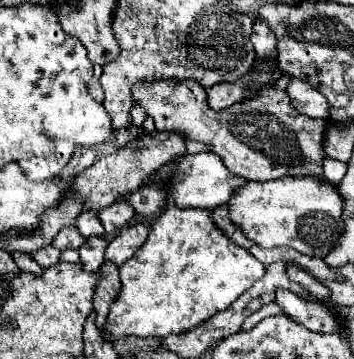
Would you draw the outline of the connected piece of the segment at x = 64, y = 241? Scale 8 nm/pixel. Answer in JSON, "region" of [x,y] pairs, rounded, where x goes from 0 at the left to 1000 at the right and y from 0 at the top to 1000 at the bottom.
{"region":[[[184,632],[178,643],[167,643],[167,655],[155,655],[144,682],[184,699],[184,694],[218,694],[234,677],[240,666],[223,655],[223,643],[212,643],[212,632]]]}

